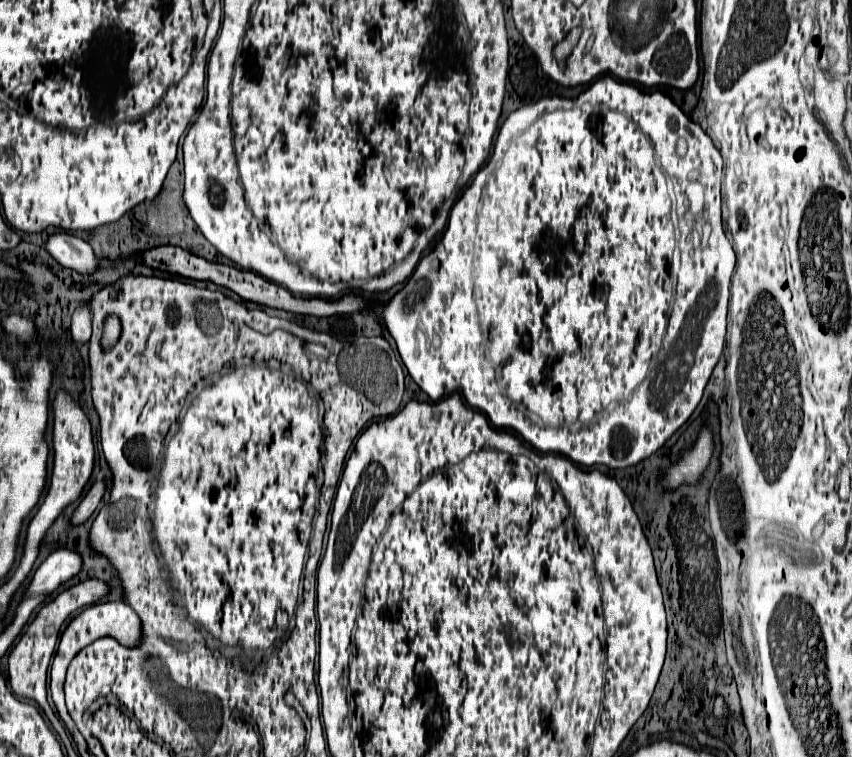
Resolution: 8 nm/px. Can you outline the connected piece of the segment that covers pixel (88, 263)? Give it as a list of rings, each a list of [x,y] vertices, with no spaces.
[[[54,234],[46,242],[46,250],[64,266],[70,270],[76,270],[78,274],[94,274],[98,270],[98,260],[94,256],[94,250],[88,242],[82,238],[76,238],[72,234]]]

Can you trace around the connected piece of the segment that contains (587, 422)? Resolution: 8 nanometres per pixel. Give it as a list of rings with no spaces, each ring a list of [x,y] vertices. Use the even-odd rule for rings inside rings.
[[[612,76],[596,80],[576,98],[548,96],[522,105],[507,117],[496,139],[490,159],[454,204],[446,230],[432,254],[424,256],[406,286],[386,306],[376,306],[374,312],[384,318],[410,376],[432,400],[460,392],[468,404],[484,412],[494,426],[514,430],[540,452],[562,454],[584,466],[634,466],[662,448],[664,442],[690,418],[702,398],[714,366],[724,352],[734,314],[734,310],[730,310],[730,296],[732,276],[736,272],[736,252],[732,236],[724,234],[720,218],[722,156],[714,148],[708,134],[668,96],[662,92],[642,92],[636,86],[620,82]],[[682,198],[684,220],[694,220],[694,234],[702,234],[702,242],[706,242],[704,248],[698,246],[690,256],[684,256],[684,252],[680,254],[678,248],[678,206]]]

